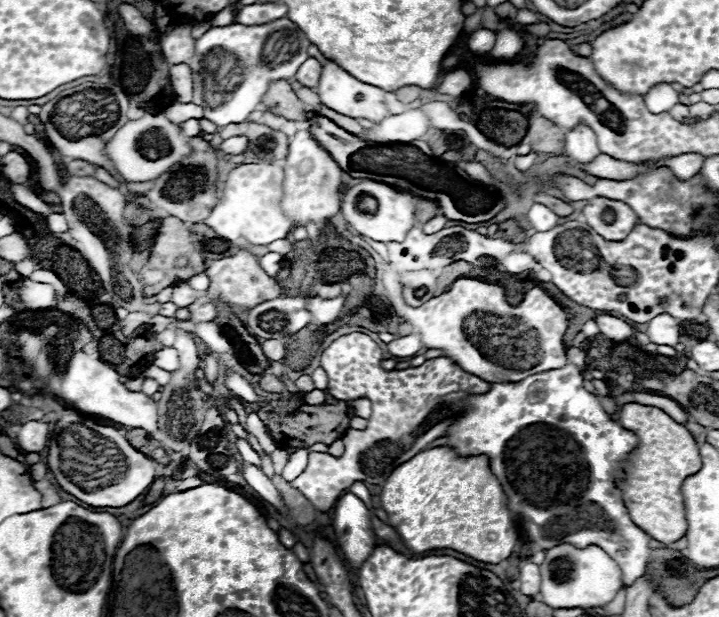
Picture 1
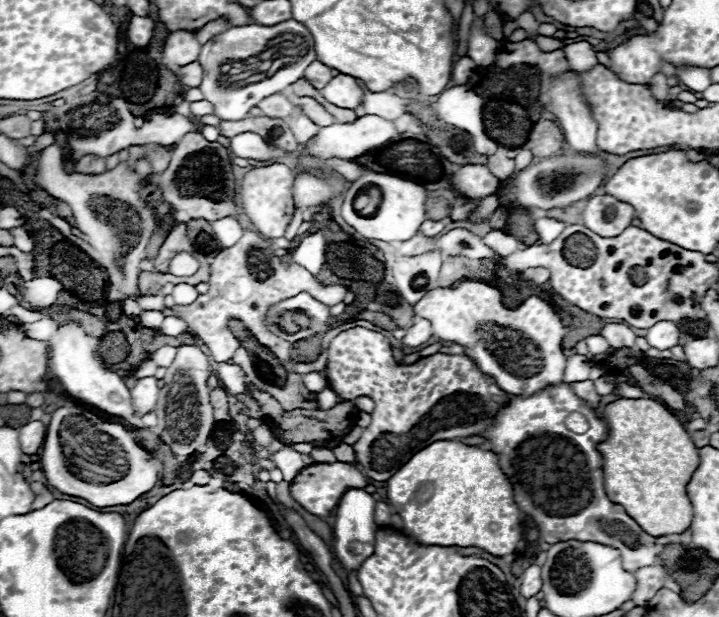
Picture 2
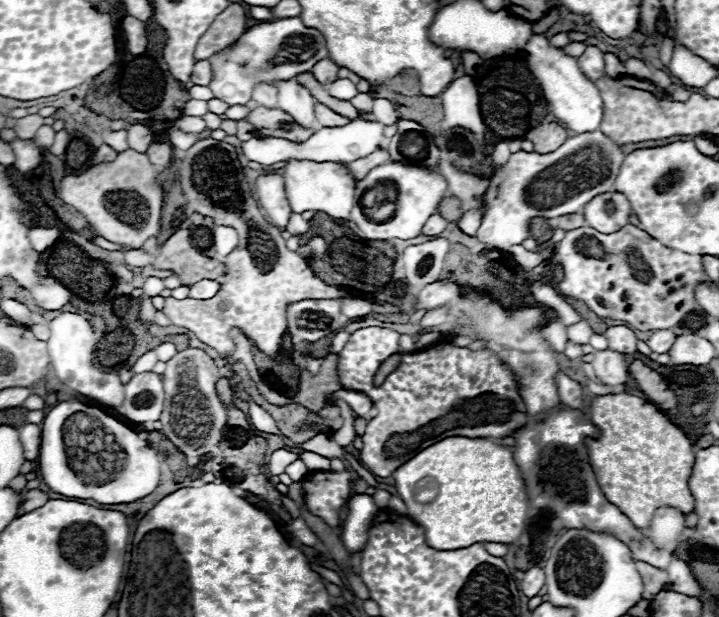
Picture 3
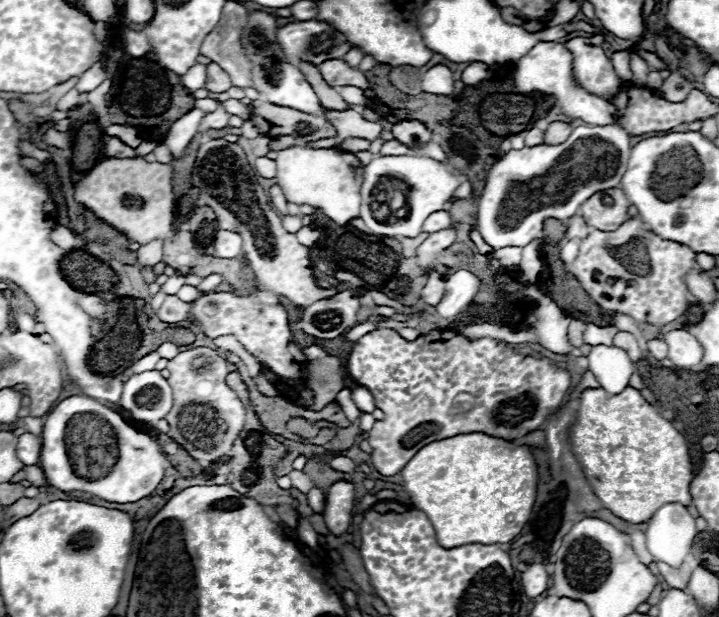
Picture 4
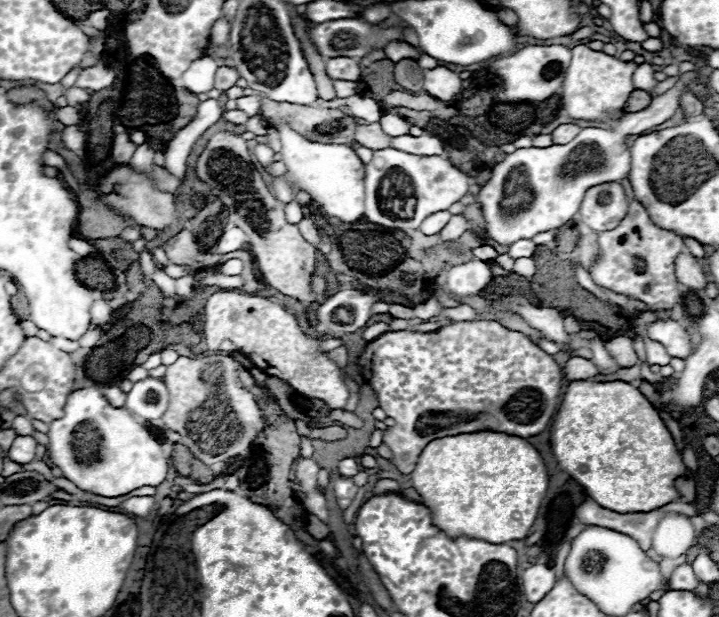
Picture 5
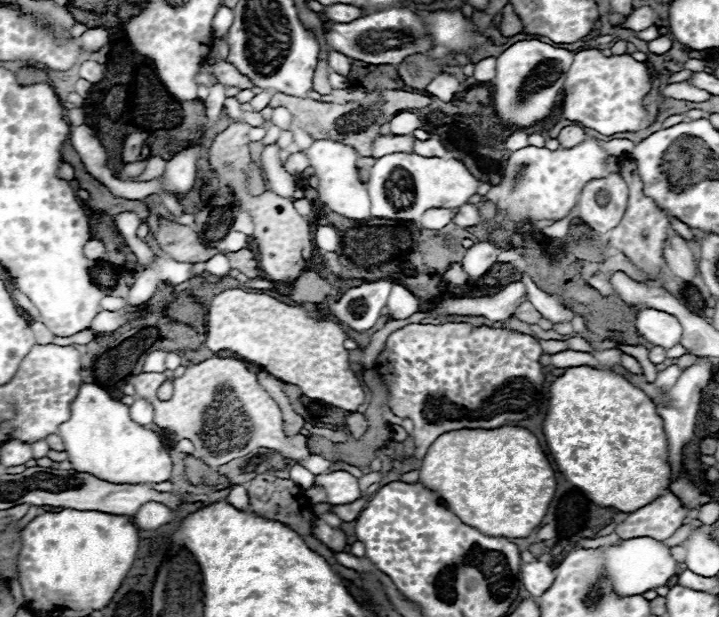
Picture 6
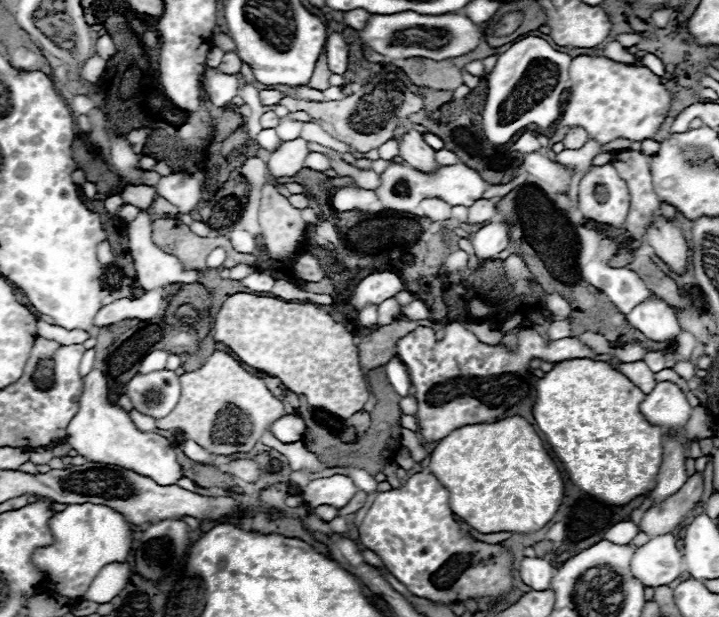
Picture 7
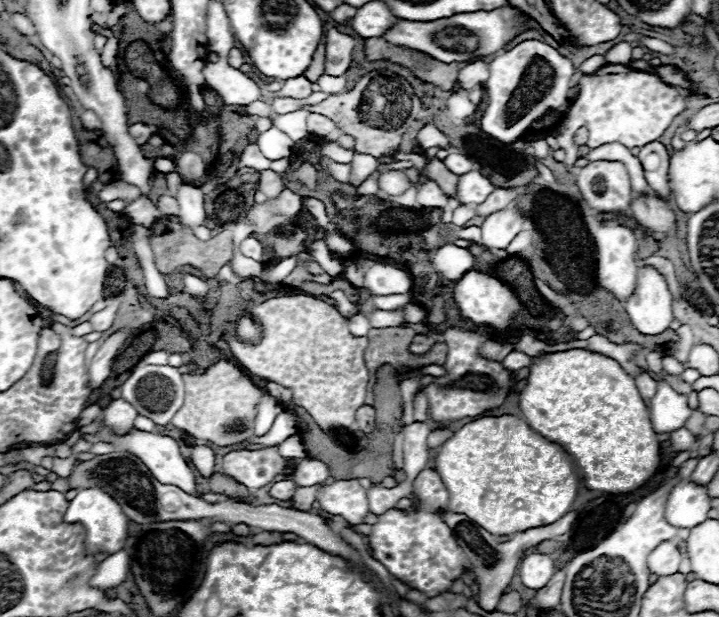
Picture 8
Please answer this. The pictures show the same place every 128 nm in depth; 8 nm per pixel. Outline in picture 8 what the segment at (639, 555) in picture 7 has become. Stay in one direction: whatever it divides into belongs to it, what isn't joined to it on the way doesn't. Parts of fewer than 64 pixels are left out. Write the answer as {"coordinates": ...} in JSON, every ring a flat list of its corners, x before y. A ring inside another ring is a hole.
{"coordinates":[[662,542,648,554,646,564,650,566,650,572,660,578,660,576,676,574,680,560,682,560,682,554,676,548,676,544,674,542]]}

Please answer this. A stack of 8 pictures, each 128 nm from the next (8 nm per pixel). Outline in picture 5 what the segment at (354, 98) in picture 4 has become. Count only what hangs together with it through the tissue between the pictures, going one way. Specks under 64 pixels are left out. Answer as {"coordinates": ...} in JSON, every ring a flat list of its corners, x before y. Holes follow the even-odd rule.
{"coordinates":[[336,80,334,82,334,88,336,88,336,96,338,98,348,98,348,96,354,96,357,93,356,82,346,82,346,80]]}

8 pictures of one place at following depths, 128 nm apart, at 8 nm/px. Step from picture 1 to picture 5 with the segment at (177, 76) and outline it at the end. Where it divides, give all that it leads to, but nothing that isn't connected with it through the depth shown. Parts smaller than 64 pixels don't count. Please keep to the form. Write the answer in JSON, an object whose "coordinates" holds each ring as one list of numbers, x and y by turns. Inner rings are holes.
{"coordinates":[[220,66,218,70,216,70,216,82,214,82,214,88,218,88,218,90,228,90,228,88,232,88,232,86,236,86,236,80,238,80,240,76,238,76,238,72,234,70,234,68,228,68,228,66]]}

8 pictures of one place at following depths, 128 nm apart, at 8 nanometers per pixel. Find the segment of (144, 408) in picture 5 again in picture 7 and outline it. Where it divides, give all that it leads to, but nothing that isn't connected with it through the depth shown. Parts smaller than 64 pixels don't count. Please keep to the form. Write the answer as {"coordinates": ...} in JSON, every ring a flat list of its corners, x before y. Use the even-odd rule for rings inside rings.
{"coordinates":[[130,410,130,418,136,424,136,428,142,430,142,432,154,432,156,430,154,418,150,418,150,416,146,416,146,414,138,412,138,410]]}

